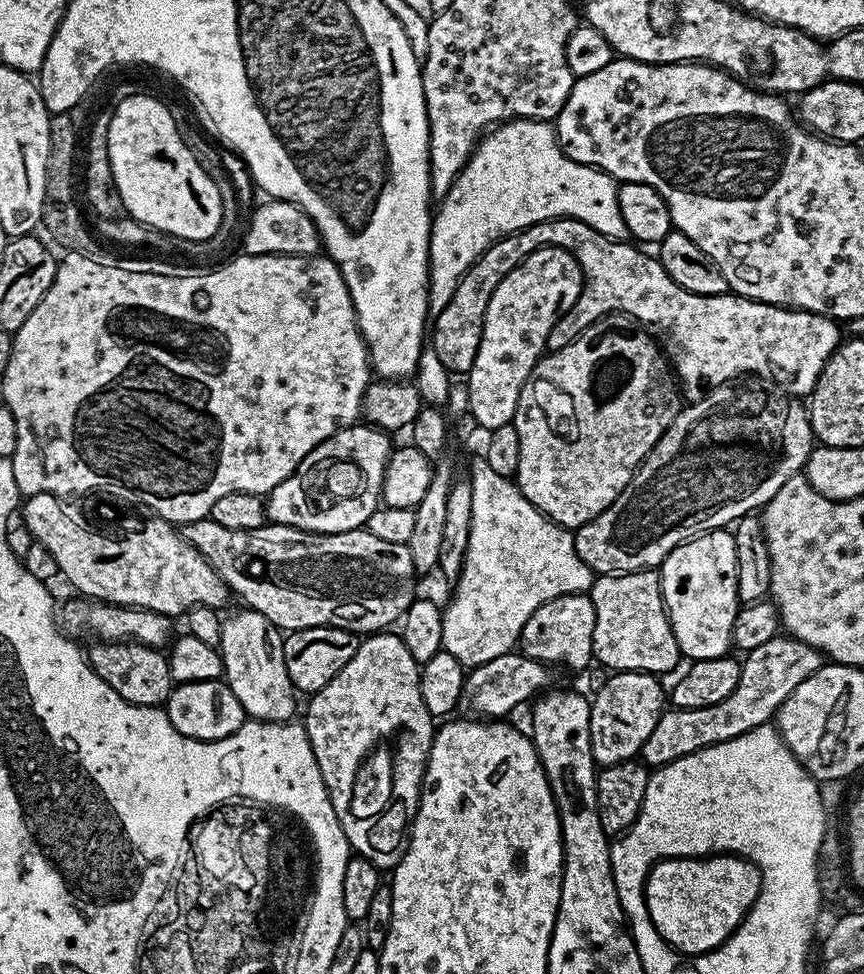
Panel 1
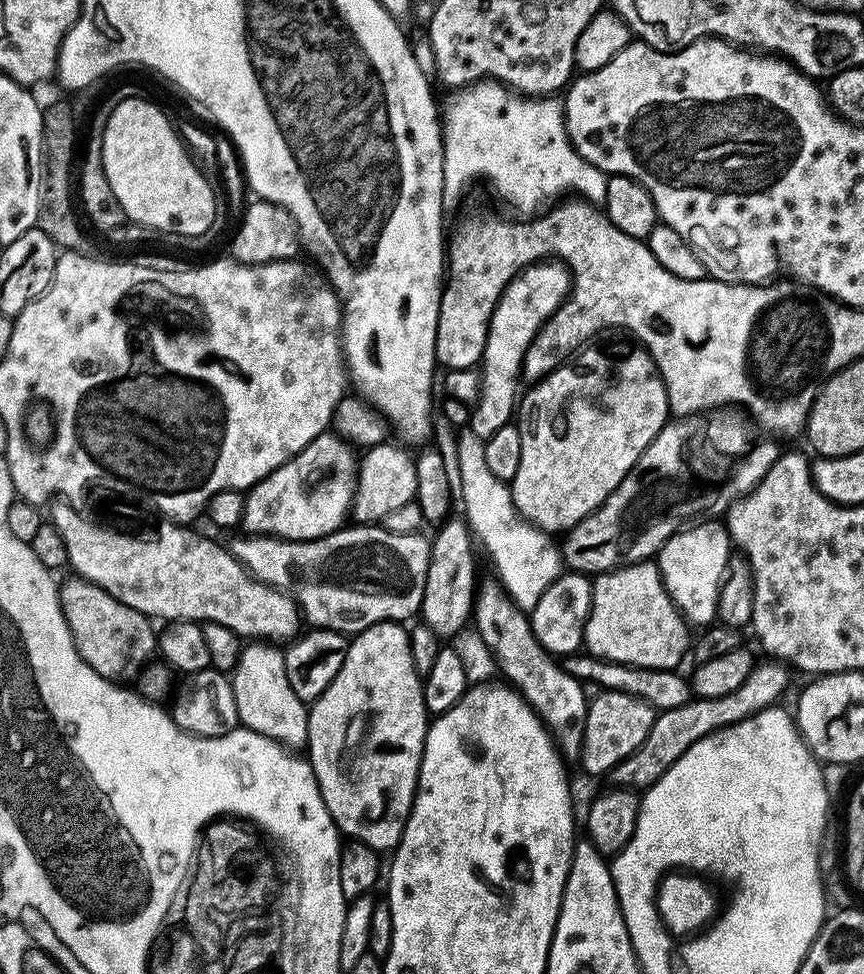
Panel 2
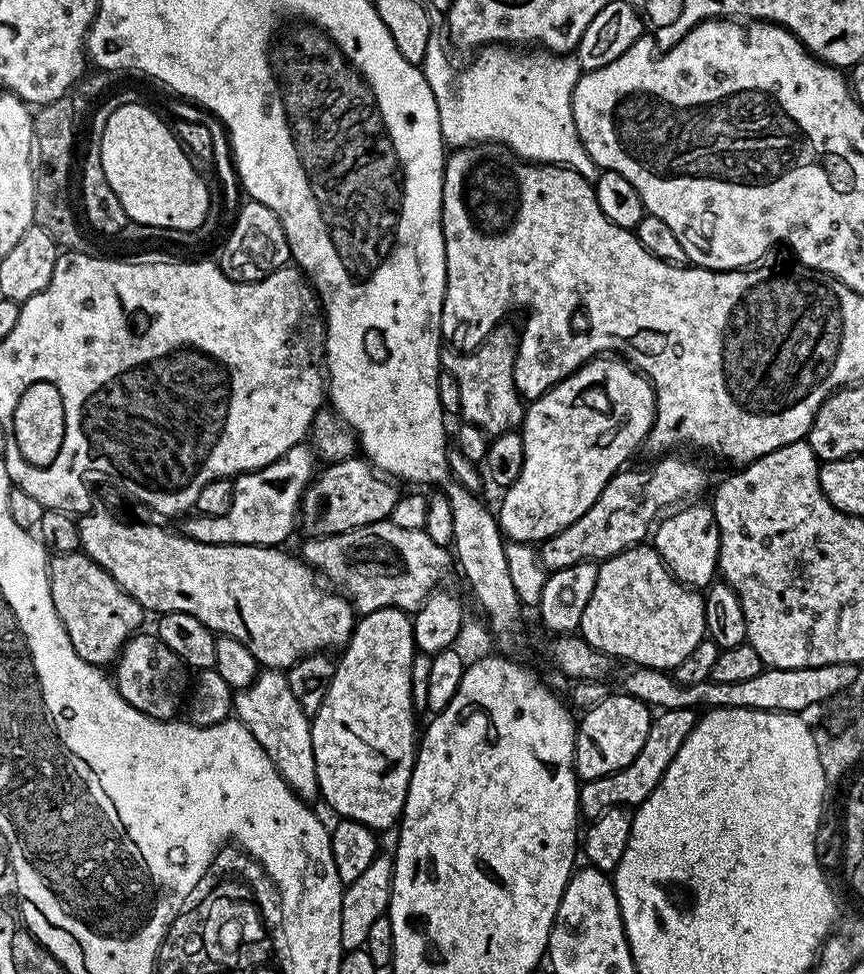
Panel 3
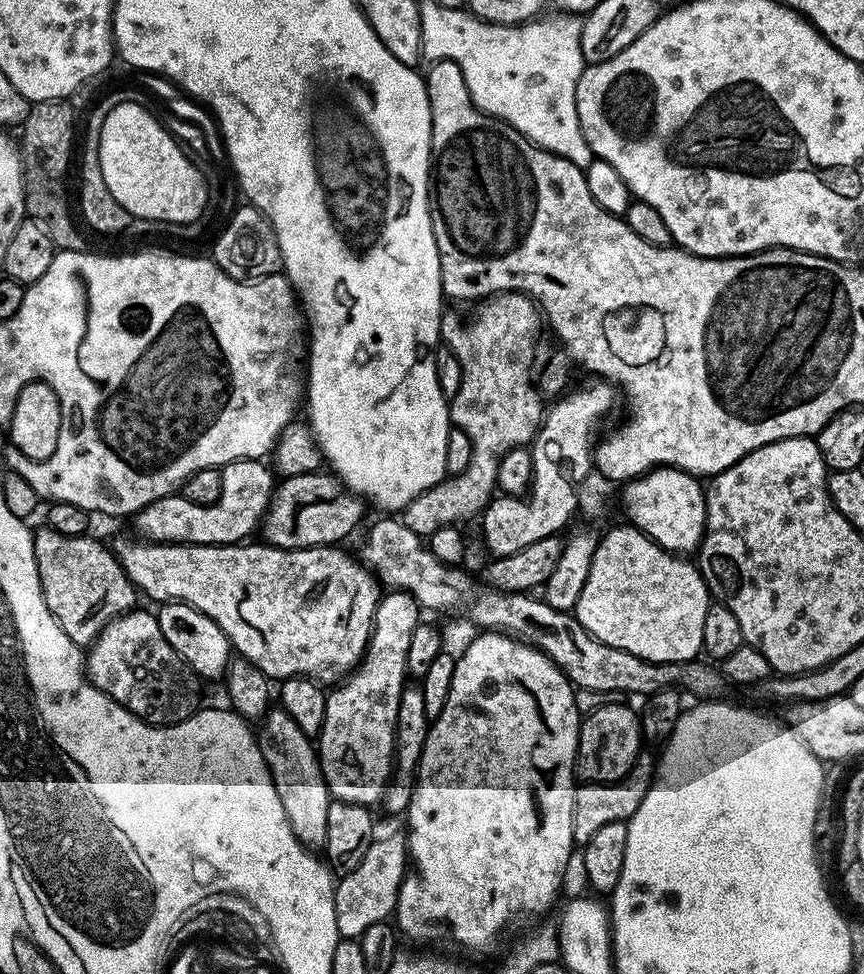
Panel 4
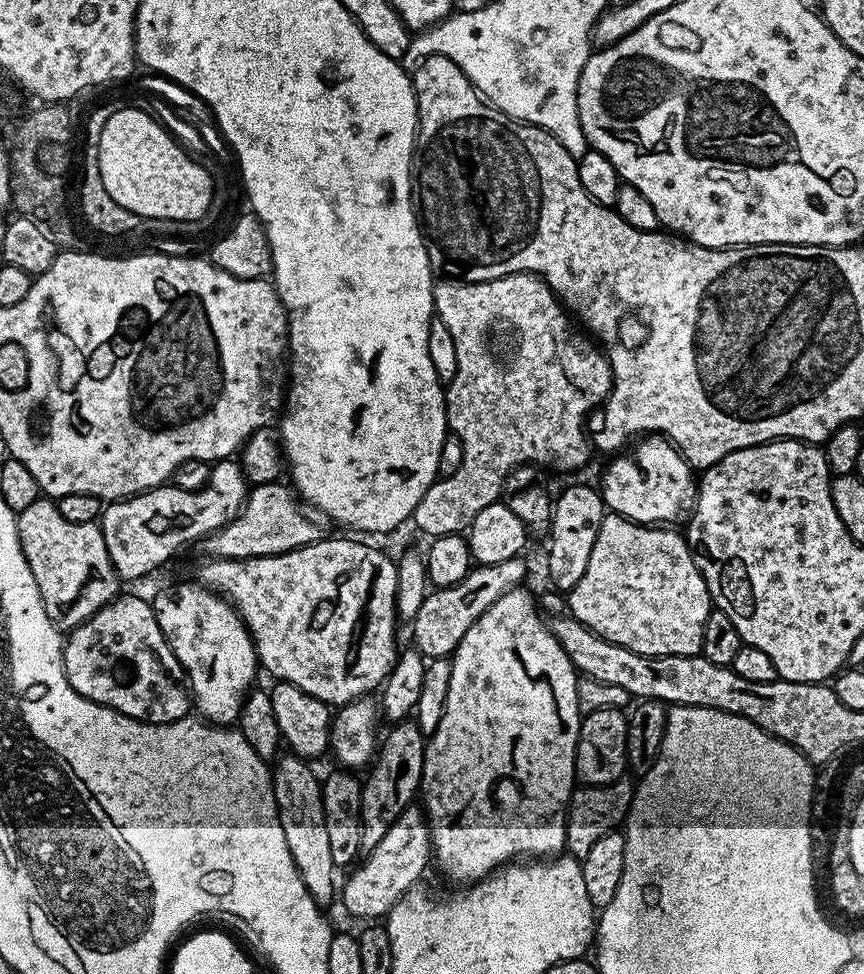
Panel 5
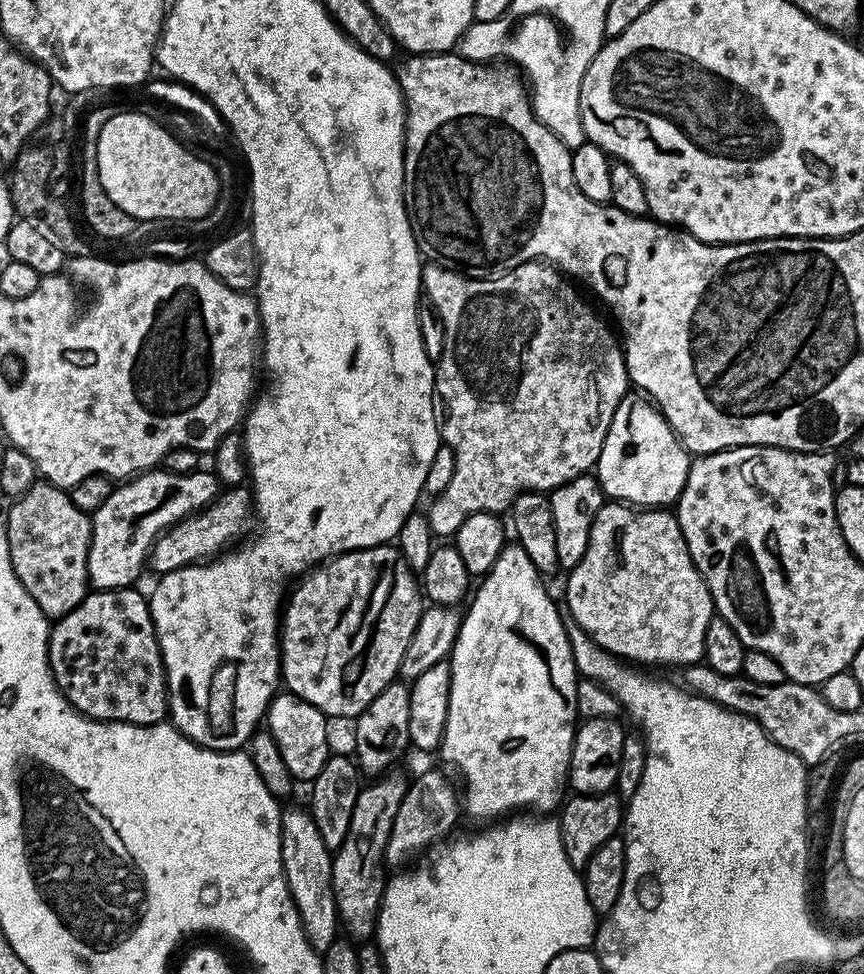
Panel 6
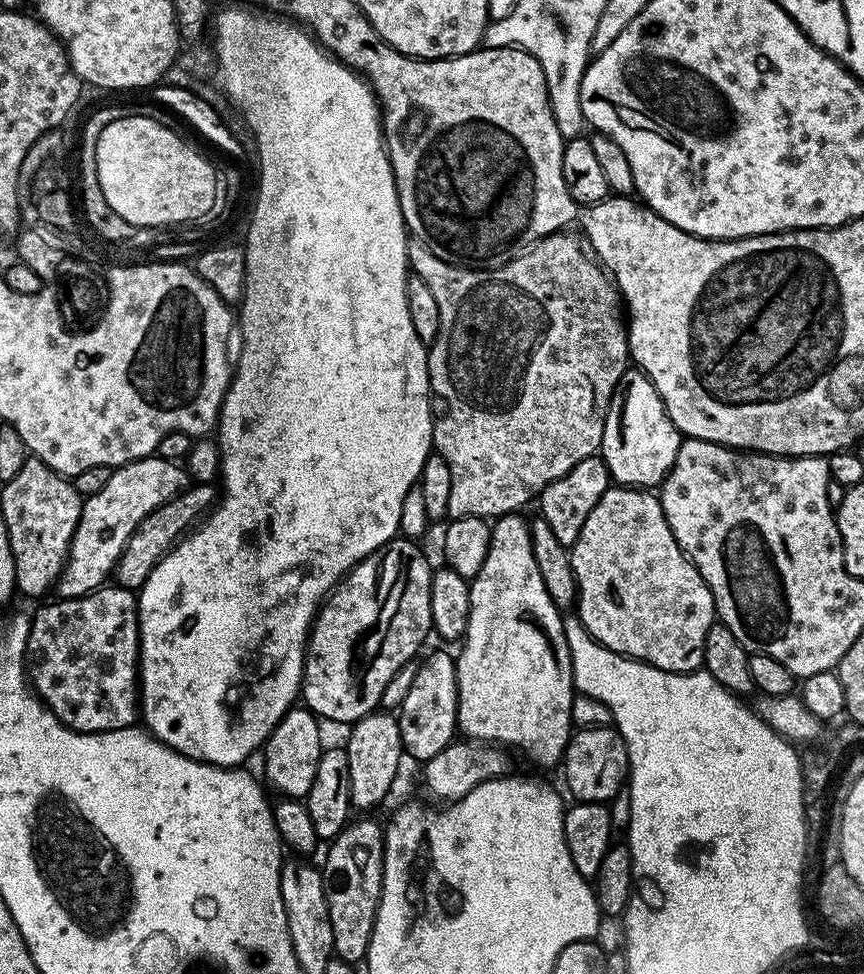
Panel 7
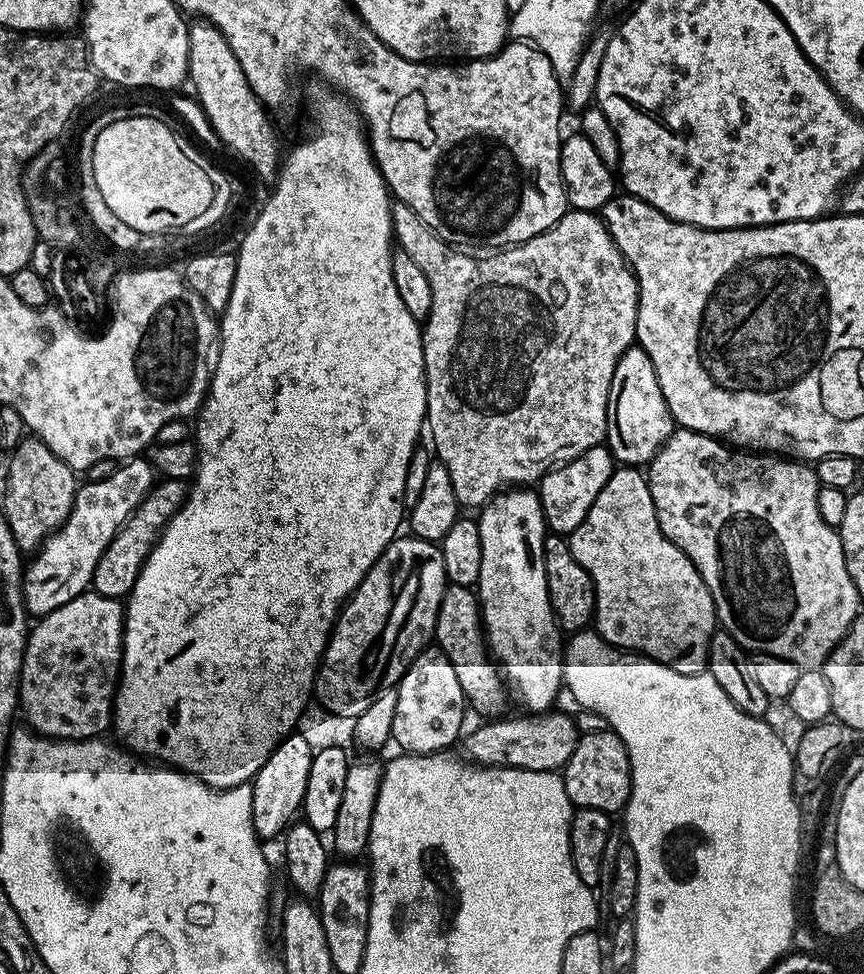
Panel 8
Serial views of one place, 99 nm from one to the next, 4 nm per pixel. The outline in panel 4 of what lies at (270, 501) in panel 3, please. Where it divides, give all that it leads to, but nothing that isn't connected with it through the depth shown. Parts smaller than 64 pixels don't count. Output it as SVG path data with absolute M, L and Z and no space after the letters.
M263 459L235 460L220 469L222 474L222 498L210 506L198 506L198 502L190 502L183 494L158 498L141 512L135 513L136 528L143 539L157 544L238 544L249 539L252 531L261 527L264 513L272 500L274 491L274 472Z

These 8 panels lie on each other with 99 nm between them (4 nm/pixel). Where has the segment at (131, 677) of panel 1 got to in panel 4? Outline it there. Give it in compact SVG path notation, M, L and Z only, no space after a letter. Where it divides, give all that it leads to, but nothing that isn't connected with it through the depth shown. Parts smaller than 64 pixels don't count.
M47 526L41 528L41 532L33 535L32 541L44 601L64 633L75 644L87 645L111 620L117 620L137 607L138 589L128 579L109 545L107 548L91 540L88 534L67 536Z

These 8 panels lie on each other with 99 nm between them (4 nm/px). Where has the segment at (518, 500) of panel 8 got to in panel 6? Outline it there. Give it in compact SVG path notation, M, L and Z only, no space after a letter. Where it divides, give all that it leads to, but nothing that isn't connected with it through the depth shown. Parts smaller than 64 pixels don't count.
M505 543L504 549L498 554L498 558L494 562L494 566L490 566L490 570L484 573L479 581L479 584L481 584L480 589L476 592L476 597L474 597L474 592L471 599L467 601L467 604L469 603L468 612L466 608L460 622L460 633L450 653L450 663L452 665L450 710L446 714L446 730L438 749L438 756L441 756L446 763L453 764L456 767L457 774L464 779L464 792L462 788L463 811L467 815L469 812L476 820L484 820L480 822L492 822L497 818L519 813L521 810L531 810L536 814L552 814L561 807L566 796L570 754L572 753L572 743L576 737L578 727L576 712L578 673L576 663L572 657L572 647L568 641L569 629L564 628L565 617L562 612L562 617L560 617L555 602L548 597L548 592L544 589L544 584L540 580L543 580L542 573L534 566L534 562L530 562L530 558L526 558L526 550L522 550L522 546L518 543Z

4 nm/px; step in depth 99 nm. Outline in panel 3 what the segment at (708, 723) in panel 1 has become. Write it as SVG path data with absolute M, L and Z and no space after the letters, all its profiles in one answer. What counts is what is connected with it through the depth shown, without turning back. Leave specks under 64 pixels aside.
M691 708L657 711L650 722L650 730L646 733L646 742L642 742L642 750L638 750L638 758L634 758L630 766L622 766L622 770L614 774L586 780L579 785L579 815L583 819L585 816L585 821L591 822L611 808L632 810L644 804L666 774L670 762L674 762L678 750L682 750L682 742L686 742L686 738L692 733L692 727L696 725L697 719L697 713Z

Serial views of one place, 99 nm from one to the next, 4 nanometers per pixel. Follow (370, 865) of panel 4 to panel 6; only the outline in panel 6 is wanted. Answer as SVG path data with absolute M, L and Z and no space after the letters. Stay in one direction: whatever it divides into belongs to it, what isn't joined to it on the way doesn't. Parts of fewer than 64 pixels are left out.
M440 772L422 773L417 780L409 783L402 806L398 806L398 814L394 814L394 826L384 851L385 865L407 865L417 854L443 841L451 833L448 831L455 826L459 816L462 816L462 800L457 789L456 792L452 789L451 782Z

